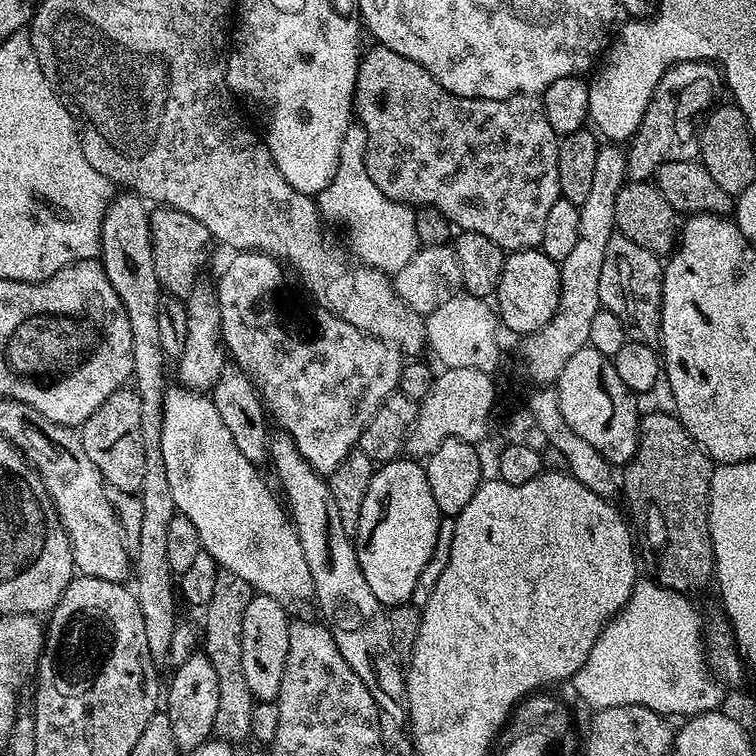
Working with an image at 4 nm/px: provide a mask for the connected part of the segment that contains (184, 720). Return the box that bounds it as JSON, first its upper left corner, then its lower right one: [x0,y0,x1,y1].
[166,651,218,754]

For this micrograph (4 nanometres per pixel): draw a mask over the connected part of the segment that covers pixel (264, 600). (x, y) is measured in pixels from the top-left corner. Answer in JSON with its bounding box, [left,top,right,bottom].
[242,595,290,701]

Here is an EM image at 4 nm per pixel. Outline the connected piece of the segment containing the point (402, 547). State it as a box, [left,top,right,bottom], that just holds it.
[354,458,442,606]

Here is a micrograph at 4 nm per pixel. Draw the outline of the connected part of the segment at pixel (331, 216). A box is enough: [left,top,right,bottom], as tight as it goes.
[318,126,418,274]

